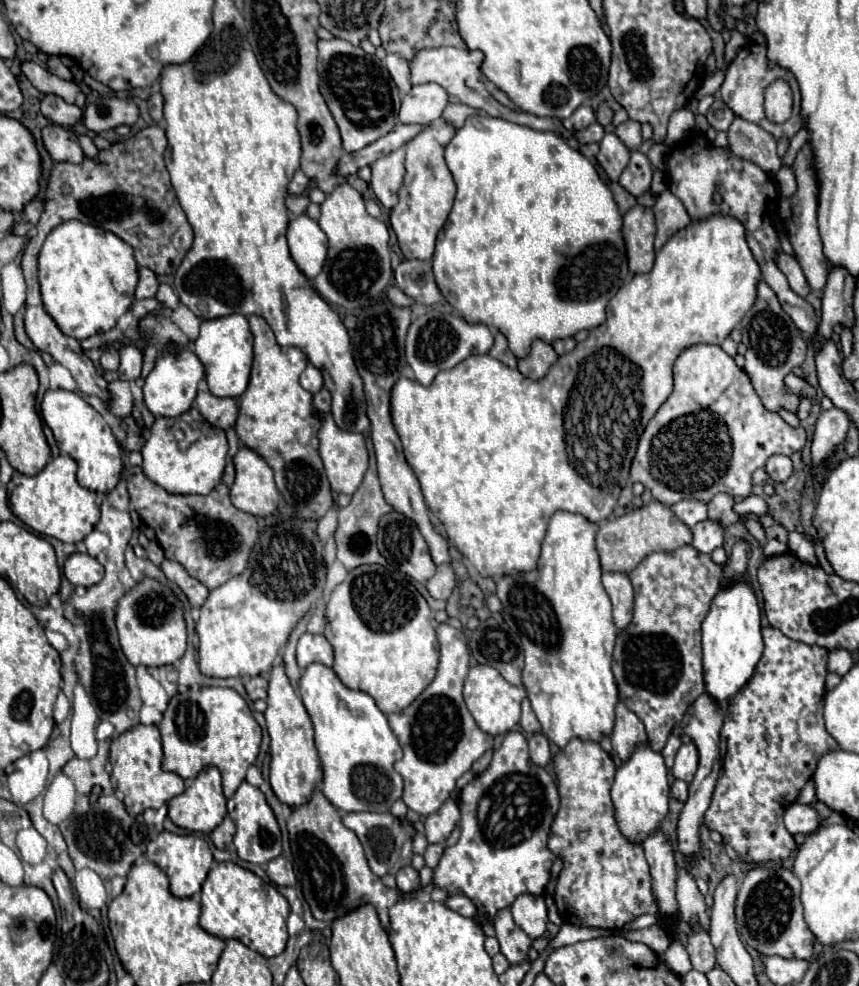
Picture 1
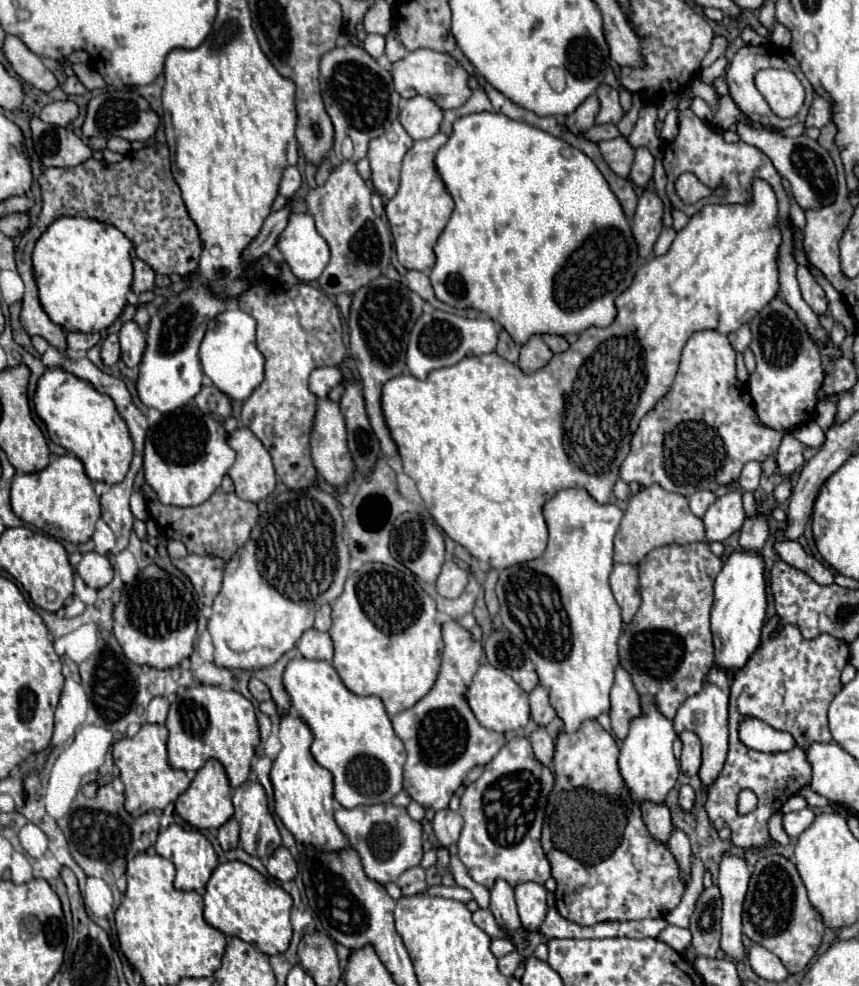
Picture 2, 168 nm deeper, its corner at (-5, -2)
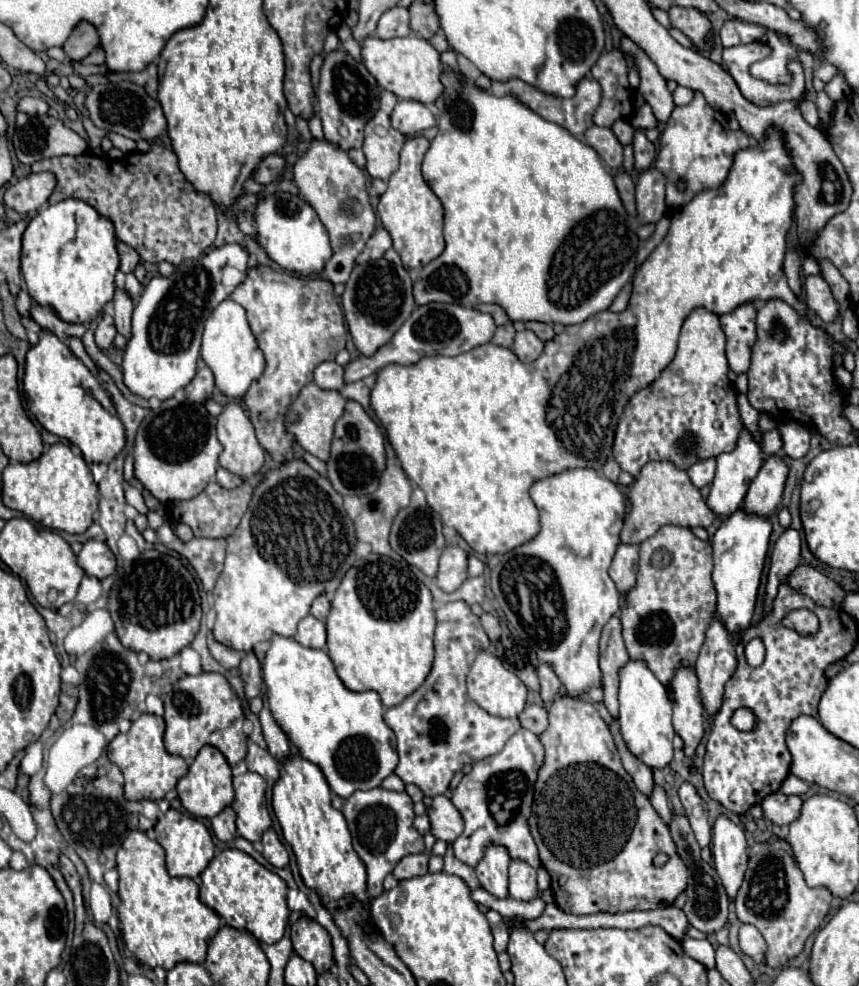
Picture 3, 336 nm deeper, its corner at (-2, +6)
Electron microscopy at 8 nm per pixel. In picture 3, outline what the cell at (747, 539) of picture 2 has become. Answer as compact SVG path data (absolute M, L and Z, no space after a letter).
M770 455L750 483L750 489L744 497L746 509L754 509L754 513L766 513L766 517L770 517L776 505L782 501L786 477L788 465L778 455Z

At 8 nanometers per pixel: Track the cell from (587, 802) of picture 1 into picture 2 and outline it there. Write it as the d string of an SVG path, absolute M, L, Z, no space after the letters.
M597 719L585 721L577 733L561 733L555 743L555 787L549 795L549 817L543 823L541 841L543 851L551 861L551 873L557 881L557 911L577 925L665 917L679 905L685 891L675 857L665 845L649 837L639 805L629 799L629 791L621 781L617 757L619 747L615 739L603 731Z

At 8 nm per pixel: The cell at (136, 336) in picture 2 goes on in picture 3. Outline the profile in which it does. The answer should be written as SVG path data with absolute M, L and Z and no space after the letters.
M116 289L112 303L114 303L114 325L116 325L118 333L122 333L124 337L130 337L130 317L134 311L134 303L132 303L130 295L126 291Z

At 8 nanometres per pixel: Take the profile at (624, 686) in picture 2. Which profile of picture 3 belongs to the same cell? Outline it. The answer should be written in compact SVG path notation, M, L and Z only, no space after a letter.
M614 615L602 629L600 635L600 671L604 705L612 717L618 717L618 669L628 661L628 651L622 639L620 619Z

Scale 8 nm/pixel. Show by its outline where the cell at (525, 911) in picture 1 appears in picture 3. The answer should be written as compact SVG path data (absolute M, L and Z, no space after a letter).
M512 859L510 861L510 897L518 901L530 901L538 897L538 885L536 885L536 869L530 867L526 861Z

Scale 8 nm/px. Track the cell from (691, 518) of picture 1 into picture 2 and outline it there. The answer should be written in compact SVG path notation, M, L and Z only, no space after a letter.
M697 491L693 493L693 497L689 497L689 507L697 517L703 517L709 505L713 503L715 503L715 495L711 491Z

